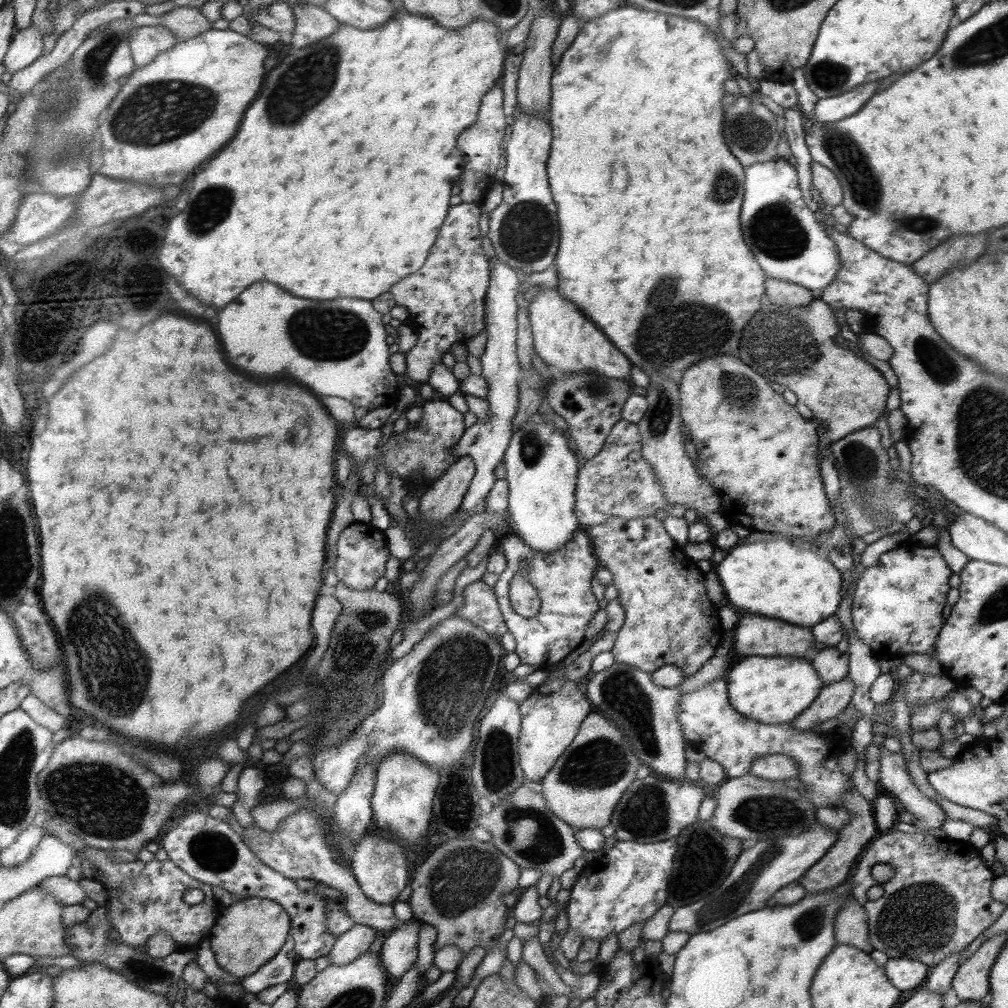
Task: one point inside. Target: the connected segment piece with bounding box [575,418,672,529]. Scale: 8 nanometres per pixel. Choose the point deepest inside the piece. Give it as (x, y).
(617, 482)

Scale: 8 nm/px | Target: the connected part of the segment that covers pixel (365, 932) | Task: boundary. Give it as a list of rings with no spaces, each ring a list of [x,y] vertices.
[[[355,924],[342,936],[336,939],[328,954],[332,965],[340,966],[354,962],[368,951],[372,942],[378,938],[378,933],[373,928],[363,924]]]

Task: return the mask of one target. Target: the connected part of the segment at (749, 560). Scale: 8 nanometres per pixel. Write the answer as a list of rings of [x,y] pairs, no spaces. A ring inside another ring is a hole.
[[[776,537],[771,542],[740,543],[727,550],[726,554],[716,568],[716,574],[719,576],[728,605],[735,609],[742,608],[754,614],[811,628],[836,613],[842,602],[845,584],[840,571],[836,570],[828,560],[818,558],[816,552],[800,550],[787,539]]]

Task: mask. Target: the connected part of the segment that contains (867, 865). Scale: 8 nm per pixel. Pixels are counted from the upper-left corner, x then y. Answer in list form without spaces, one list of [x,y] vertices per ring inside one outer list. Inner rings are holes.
[[[892,828],[885,834],[878,834],[865,847],[850,874],[851,894],[867,912],[869,943],[873,948],[890,958],[918,960],[933,967],[966,949],[1002,914],[1006,905],[994,900],[990,890],[995,876],[989,866],[982,863],[979,850],[972,848],[969,841],[938,838],[922,831],[906,833]],[[880,862],[891,864],[895,870],[894,876],[886,882],[878,882],[871,873],[872,866]],[[871,886],[881,886],[884,894],[877,900],[869,900],[866,892]]]

